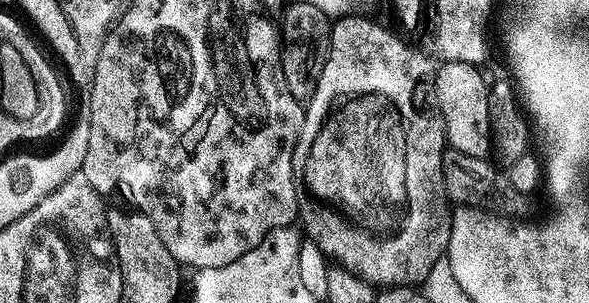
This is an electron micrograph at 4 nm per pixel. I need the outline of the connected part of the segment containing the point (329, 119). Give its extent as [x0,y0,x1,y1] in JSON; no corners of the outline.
[294,16,452,287]

